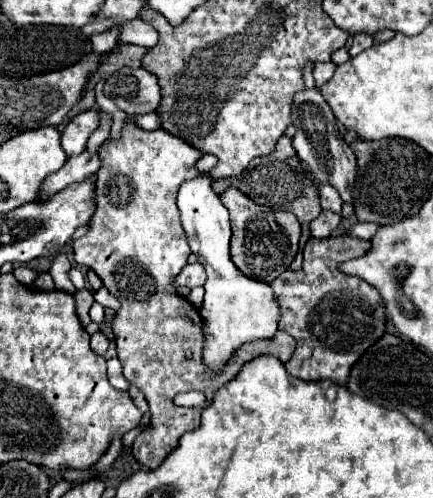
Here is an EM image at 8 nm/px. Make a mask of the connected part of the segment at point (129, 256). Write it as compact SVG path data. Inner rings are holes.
M127 122L119 140L103 142L99 156L97 210L89 232L73 242L75 262L91 268L121 302L113 318L117 358L123 364L125 378L145 394L151 412L149 430L137 434L133 442L133 458L141 466L155 470L173 452L179 438L199 426L201 408L173 404L179 392L201 390L205 396L213 396L247 360L273 354L287 362L293 356L295 340L287 332L275 332L271 340L245 344L223 366L223 372L211 372L203 364L203 318L171 284L191 254L179 220L177 192L183 180L193 180L201 174L195 164L203 152L161 128L147 132Z

